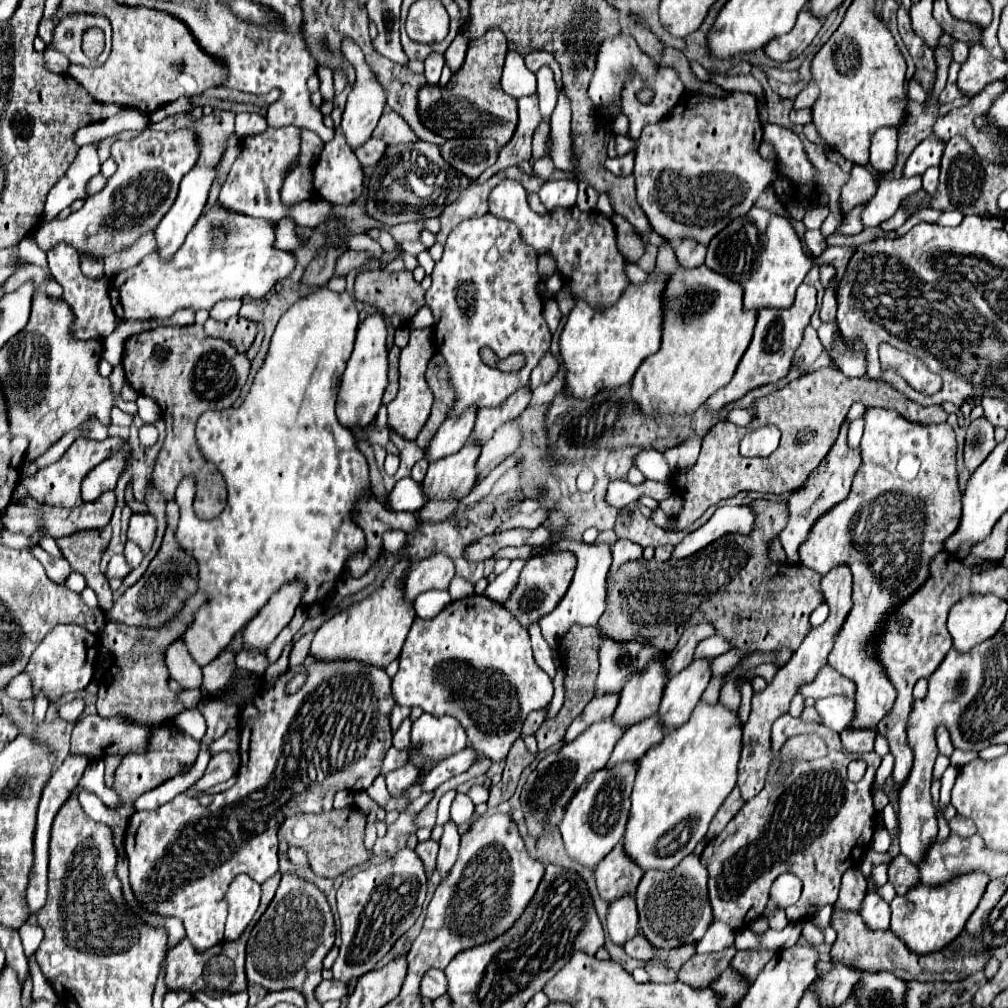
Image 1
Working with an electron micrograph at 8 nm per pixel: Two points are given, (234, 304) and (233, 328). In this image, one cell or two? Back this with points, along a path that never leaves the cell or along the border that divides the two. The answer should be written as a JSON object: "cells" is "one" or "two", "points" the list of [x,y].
{"cells":"two","points":[[210,317],[212,317],[212,319],[215,319],[216,321],[227,321],[228,319],[234,317],[234,315],[239,314]]}

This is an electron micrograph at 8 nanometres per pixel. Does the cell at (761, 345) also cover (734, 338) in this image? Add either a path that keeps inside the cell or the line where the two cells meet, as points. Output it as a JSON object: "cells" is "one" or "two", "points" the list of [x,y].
{"cells":"two","points":[[705,404],[712,395],[715,395],[732,380],[744,353],[750,346],[757,323],[758,310]]}

